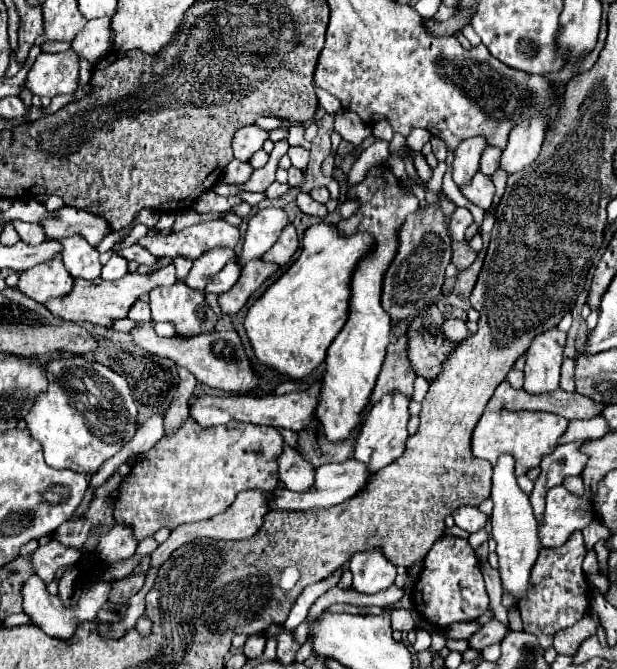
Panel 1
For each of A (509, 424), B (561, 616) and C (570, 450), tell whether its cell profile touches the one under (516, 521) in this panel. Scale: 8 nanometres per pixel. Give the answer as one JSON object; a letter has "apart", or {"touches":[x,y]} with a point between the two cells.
{"A":{"touches":[514,460]},"B":{"touches":[529,573]},"C":{"touches":[532,508]}}

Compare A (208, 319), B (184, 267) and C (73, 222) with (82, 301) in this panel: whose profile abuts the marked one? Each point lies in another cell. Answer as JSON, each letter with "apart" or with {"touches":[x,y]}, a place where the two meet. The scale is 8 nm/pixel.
{"A":{"touches":[161,286]},"B":{"touches":[175,271]},"C":"apart"}

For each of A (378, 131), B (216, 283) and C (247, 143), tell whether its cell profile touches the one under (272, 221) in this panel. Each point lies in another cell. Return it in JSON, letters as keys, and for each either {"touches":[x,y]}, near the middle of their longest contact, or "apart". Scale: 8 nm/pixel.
{"A":"apart","B":{"touches":[237,263]},"C":"apart"}

